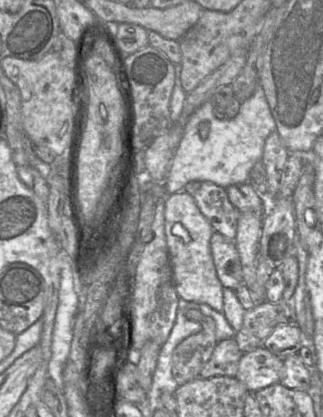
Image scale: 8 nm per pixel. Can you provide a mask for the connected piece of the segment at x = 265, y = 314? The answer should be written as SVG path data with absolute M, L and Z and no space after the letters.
M293 300L270 303L263 301L247 310L243 318L246 332L264 341L278 325L295 324Z

